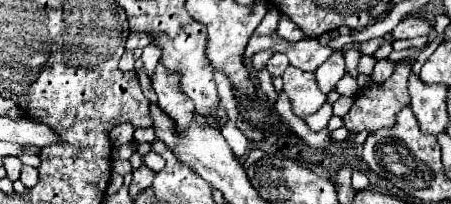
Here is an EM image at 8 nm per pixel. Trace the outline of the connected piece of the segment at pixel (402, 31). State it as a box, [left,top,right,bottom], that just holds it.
[392,19,430,39]

